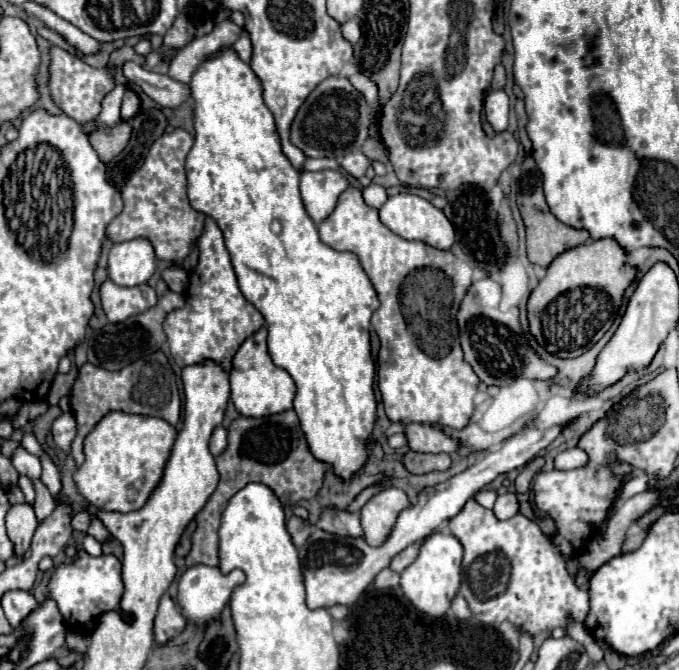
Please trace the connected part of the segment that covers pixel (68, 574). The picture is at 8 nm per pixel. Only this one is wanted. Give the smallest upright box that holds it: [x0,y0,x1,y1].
[48,552,122,632]

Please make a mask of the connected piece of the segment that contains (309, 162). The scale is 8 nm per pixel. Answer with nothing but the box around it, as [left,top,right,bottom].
[303,158,339,171]

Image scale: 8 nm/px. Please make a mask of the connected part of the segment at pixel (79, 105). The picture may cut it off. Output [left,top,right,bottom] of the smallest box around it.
[50,46,114,124]

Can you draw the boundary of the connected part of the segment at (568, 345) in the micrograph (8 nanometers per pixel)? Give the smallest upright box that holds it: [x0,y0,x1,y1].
[528,238,638,358]

